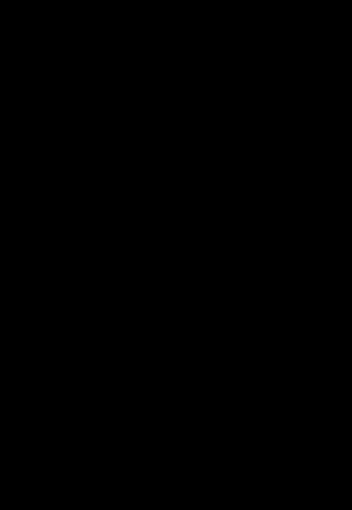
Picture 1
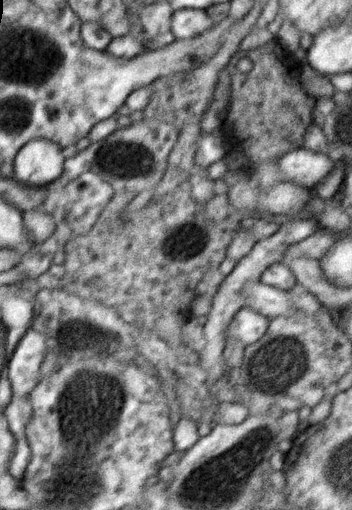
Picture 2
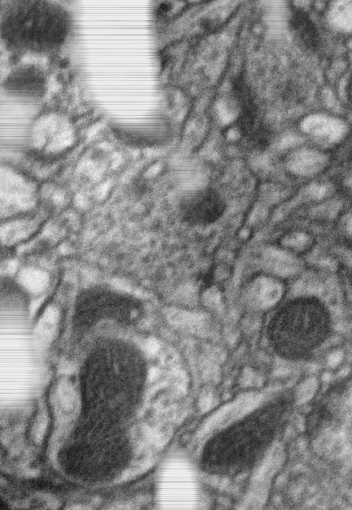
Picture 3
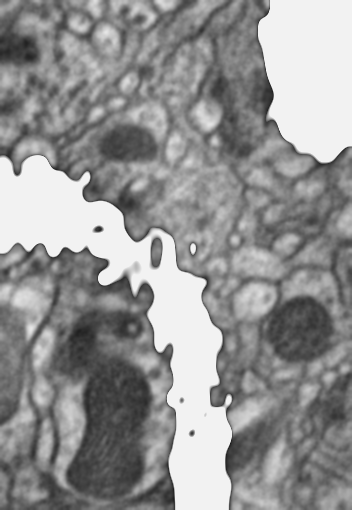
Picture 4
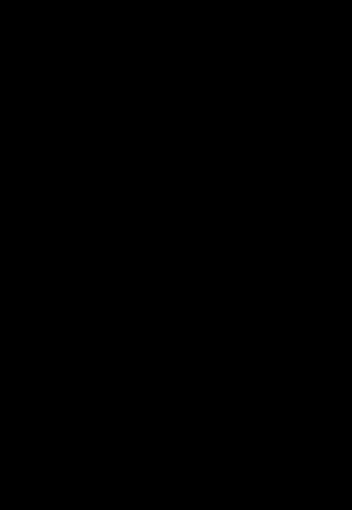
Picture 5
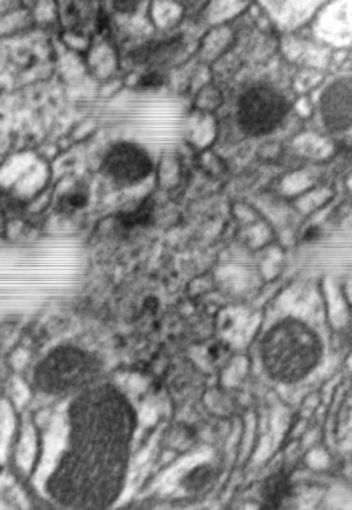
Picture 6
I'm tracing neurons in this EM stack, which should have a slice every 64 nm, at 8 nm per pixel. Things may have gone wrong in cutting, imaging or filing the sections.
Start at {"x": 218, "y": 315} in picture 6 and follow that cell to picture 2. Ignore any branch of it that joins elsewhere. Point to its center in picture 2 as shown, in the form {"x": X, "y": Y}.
{"x": 246, "y": 326}

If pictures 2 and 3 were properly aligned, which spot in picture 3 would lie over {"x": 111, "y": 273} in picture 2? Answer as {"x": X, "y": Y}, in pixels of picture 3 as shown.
{"x": 129, "y": 240}

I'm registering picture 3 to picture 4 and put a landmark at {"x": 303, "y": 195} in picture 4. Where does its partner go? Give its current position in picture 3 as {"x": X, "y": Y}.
{"x": 315, "y": 195}

